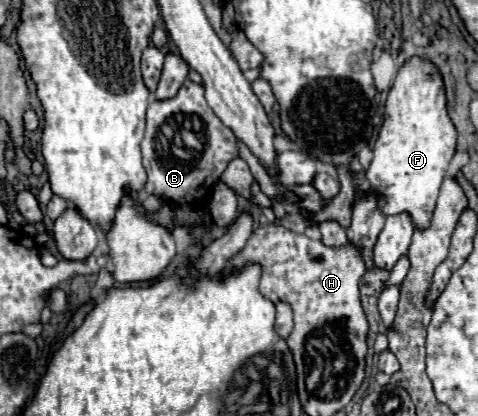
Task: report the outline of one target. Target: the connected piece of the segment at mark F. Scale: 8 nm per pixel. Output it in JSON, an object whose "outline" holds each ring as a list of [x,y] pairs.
{"outline":[[[414,57],[402,65],[388,93],[384,125],[378,133],[374,145],[374,157],[366,171],[368,189],[376,189],[380,193],[380,209],[384,199],[384,215],[388,217],[398,213],[408,213],[416,229],[428,229],[428,221],[432,219],[436,197],[444,181],[446,169],[450,165],[450,159],[454,157],[454,151],[456,151],[456,129],[446,113],[446,95],[444,95],[442,77],[438,75],[438,69],[430,61]]]}

